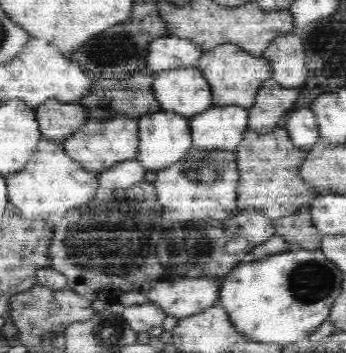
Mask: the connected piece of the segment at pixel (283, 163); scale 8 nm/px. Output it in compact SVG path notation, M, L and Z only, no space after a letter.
M277 127L266 134L247 130L242 141L234 149L237 155L239 174L237 192L238 209L261 209L269 219L277 219L295 213L299 208L309 207L319 197L318 187L307 185L298 176L298 169L307 157L307 149L294 146L290 135L283 127Z

